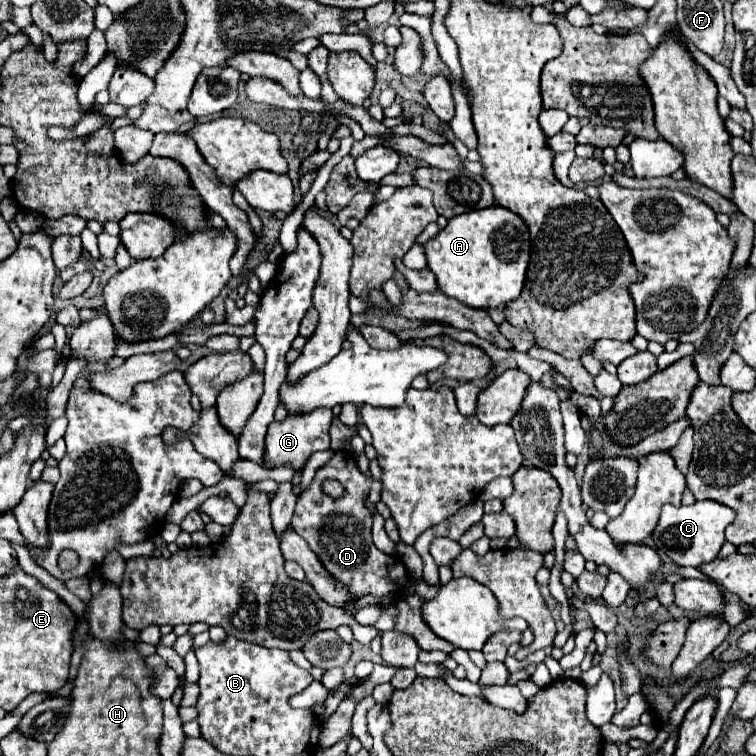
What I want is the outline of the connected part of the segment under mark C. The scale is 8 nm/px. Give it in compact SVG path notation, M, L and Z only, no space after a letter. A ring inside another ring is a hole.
M713 500L695 502L691 506L671 506L665 504L661 510L661 518L657 528L653 530L655 550L667 554L677 566L701 566L717 558L723 542L725 542L725 528L733 522L735 512L727 506L721 506Z

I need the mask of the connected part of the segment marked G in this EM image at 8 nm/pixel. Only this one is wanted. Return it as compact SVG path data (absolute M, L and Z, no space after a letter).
M313 410L309 414L299 414L293 418L285 418L283 422L271 422L267 436L265 436L265 454L263 454L263 468L279 468L289 464L293 472L301 472L309 462L311 454L319 450L329 450L329 426L333 414L331 410Z

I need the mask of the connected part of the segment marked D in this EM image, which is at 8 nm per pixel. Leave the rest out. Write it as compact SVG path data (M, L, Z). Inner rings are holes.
M343 456L341 462L335 464L331 464L329 460L323 468L317 470L311 486L297 496L291 526L299 536L307 540L307 544L315 550L315 554L321 558L321 562L333 574L333 578L349 586L353 594L373 594L377 598L387 596L389 592L401 594L405 580L409 578L407 568L395 556L387 556L381 550L377 550L371 540L373 520L367 508L363 506L363 500L369 494L369 486L373 480L359 472L359 468L351 460L345 462L347 458L349 456ZM325 478L339 480L345 486L345 496L333 500L327 494L323 494L321 482Z

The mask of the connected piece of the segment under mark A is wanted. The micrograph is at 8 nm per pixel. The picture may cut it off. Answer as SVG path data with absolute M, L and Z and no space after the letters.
M489 206L483 210L471 210L451 218L449 224L441 230L441 234L425 242L423 248L427 268L435 274L437 286L445 296L455 298L473 308L497 308L499 304L507 304L513 298L519 298L527 274L531 240L525 222L517 214L513 214L503 206Z

